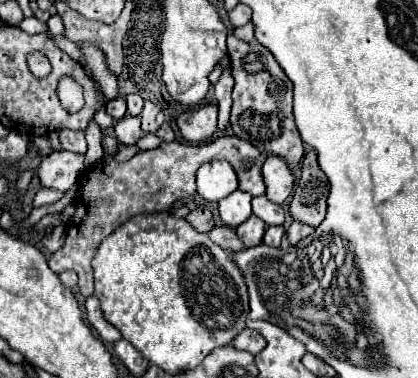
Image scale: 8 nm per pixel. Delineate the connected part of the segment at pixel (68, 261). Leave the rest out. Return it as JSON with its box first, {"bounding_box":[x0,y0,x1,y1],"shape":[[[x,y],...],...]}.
{"bounding_box":[49,135,267,297],"shape":[[[221,135],[213,141],[201,143],[201,145],[189,145],[189,143],[165,143],[157,149],[139,151],[129,161],[115,161],[115,155],[119,151],[119,141],[115,143],[115,149],[103,149],[105,157],[103,161],[91,165],[83,177],[81,177],[81,189],[79,197],[73,201],[75,213],[65,225],[65,243],[59,251],[55,251],[49,259],[49,267],[55,271],[75,271],[79,275],[79,289],[83,297],[93,295],[93,271],[91,271],[91,259],[101,245],[101,241],[111,235],[119,225],[123,225],[127,219],[143,213],[153,211],[165,211],[175,201],[187,199],[195,193],[195,171],[215,159],[225,159],[233,165],[235,173],[241,179],[241,189],[251,195],[265,195],[265,185],[261,177],[261,165],[267,157],[267,153],[259,153],[257,147],[251,143],[235,137],[235,135]]]}

